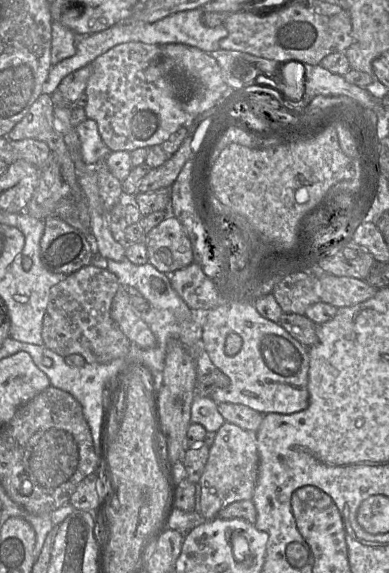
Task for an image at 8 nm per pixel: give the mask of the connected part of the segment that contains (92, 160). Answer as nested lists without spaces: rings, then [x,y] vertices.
[[[87,118],[75,129],[81,142],[82,158],[87,165],[96,165],[98,161],[105,160],[112,152],[102,140],[94,120]]]

